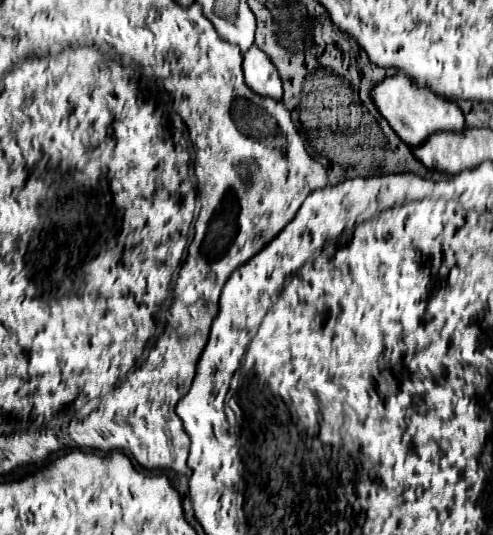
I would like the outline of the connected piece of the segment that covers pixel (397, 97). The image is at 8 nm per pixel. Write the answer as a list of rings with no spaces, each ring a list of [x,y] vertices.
[[[394,74],[384,78],[376,88],[372,90],[372,98],[378,104],[382,116],[390,122],[390,126],[396,130],[396,134],[410,146],[420,146],[432,136],[434,132],[462,132],[466,130],[466,120],[464,112],[456,102],[448,102],[430,90],[416,90],[404,78],[404,74]]]

